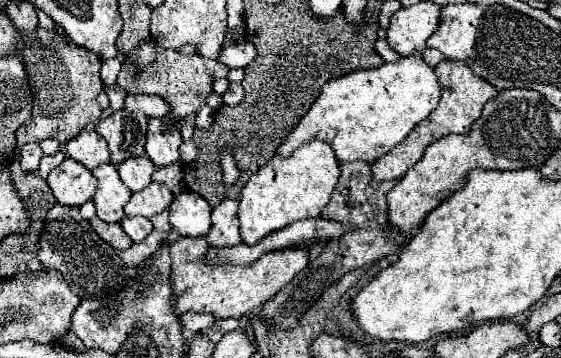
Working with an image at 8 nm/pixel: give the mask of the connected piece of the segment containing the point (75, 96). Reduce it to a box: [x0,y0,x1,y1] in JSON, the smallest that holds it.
[16,27,104,161]

